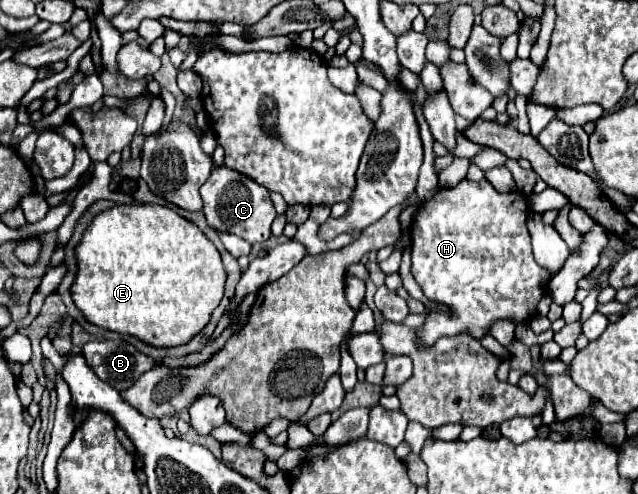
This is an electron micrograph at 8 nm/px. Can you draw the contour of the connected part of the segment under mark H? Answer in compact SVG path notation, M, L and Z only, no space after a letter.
M464 179L452 189L438 189L432 199L420 205L410 231L412 275L428 299L446 303L454 313L454 317L444 317L440 313L428 315L428 321L418 329L424 345L432 345L436 339L456 333L468 333L480 339L486 333L488 325L496 319L512 319L514 323L522 323L536 315L536 305L546 293L550 273L532 257L530 233L526 229L528 215L530 207L524 195L520 195L518 191L498 193L486 179Z

